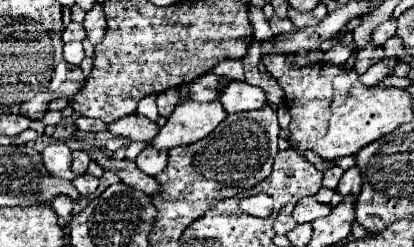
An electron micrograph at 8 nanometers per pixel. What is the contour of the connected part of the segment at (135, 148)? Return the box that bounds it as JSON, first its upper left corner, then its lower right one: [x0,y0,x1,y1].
[125,140,152,162]

